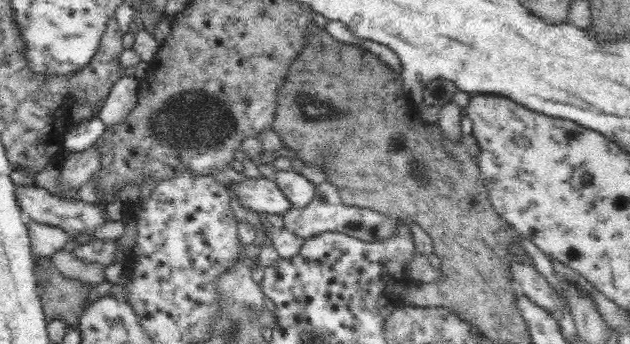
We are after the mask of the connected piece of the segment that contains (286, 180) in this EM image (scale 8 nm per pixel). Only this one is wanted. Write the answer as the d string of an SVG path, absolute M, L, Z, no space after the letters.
M277 171L276 185L294 208L306 208L315 196L316 185L295 171Z

